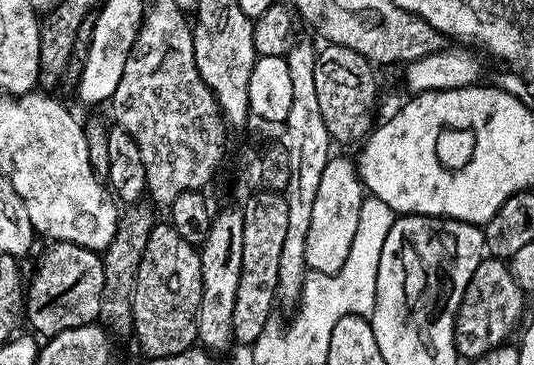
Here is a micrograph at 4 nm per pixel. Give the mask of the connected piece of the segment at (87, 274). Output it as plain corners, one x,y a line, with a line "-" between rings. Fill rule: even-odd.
52,242
50,246
51,248
40,257
39,264
36,265
35,276
32,277
31,284
28,282
25,287
26,322
31,322
30,330
32,332
43,337
56,335
65,329
73,329
75,326
94,324
99,318
101,297
105,285
103,256
98,250
66,242

